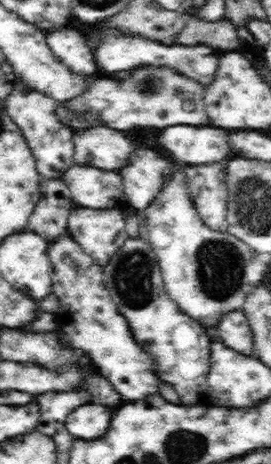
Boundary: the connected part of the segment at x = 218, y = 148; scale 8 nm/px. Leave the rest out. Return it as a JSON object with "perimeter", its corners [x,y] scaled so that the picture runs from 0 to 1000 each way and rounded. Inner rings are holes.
{"perimeter":[[[620,272],[587,284],[587,310],[649,351],[819,351],[860,336],[834,280],[768,272]]]}

